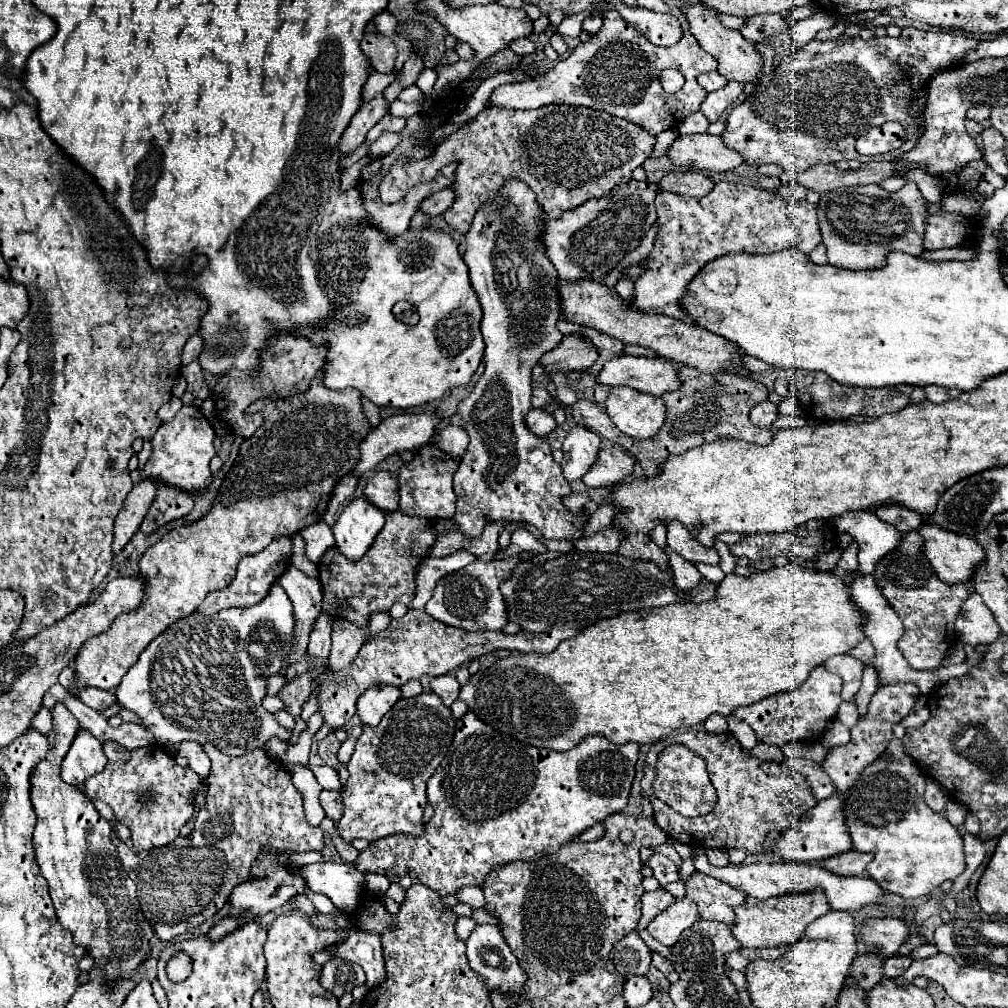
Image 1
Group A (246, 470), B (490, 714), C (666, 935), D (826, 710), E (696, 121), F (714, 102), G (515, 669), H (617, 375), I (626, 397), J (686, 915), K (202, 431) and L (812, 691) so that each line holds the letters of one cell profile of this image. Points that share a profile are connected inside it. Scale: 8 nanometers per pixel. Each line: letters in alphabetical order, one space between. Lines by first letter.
A
B G
C J
D L
E
F
H
I
K

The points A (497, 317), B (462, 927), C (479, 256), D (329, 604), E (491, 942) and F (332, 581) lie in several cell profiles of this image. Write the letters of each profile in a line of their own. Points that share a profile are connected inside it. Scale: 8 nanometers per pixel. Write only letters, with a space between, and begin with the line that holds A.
A C
B
D F
E

